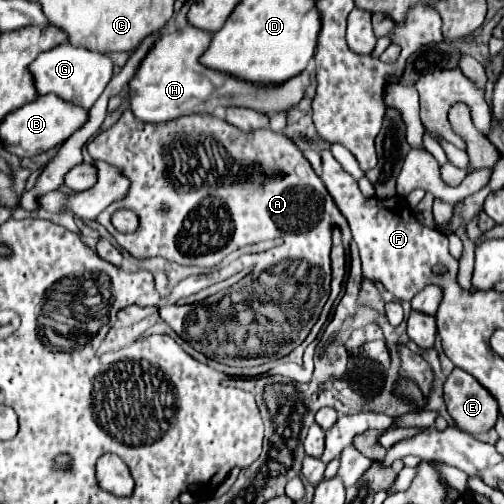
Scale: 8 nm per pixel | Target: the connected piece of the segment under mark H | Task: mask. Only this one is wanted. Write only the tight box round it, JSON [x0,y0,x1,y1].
[130,27,306,123]

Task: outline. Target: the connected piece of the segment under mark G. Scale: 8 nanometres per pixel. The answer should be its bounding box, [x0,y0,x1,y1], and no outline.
[30,43,112,109]

